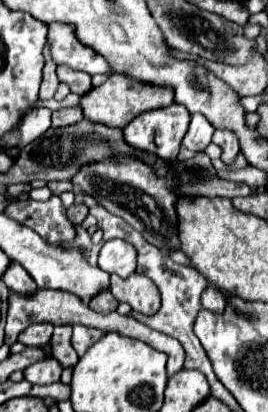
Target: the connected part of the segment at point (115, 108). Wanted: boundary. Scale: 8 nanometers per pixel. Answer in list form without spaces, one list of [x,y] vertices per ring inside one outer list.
[[[113,73],[111,77],[107,77],[105,83],[101,83],[99,87],[93,87],[91,91],[87,91],[81,97],[81,111],[83,115],[93,121],[93,123],[101,123],[101,125],[109,125],[109,127],[117,127],[123,129],[125,125],[129,125],[137,115],[151,111],[151,109],[161,109],[173,103],[173,91],[171,89],[163,89],[163,87],[153,87],[153,85],[141,85],[137,81],[129,81],[127,77],[121,77],[117,73]]]

